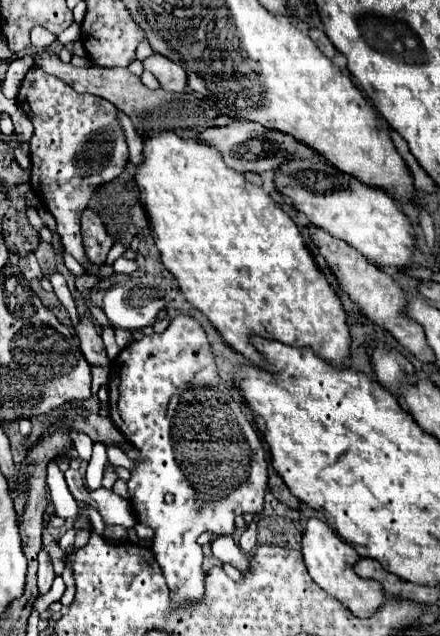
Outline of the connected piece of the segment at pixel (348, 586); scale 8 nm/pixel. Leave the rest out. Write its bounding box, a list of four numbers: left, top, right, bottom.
[302,519,386,617]

